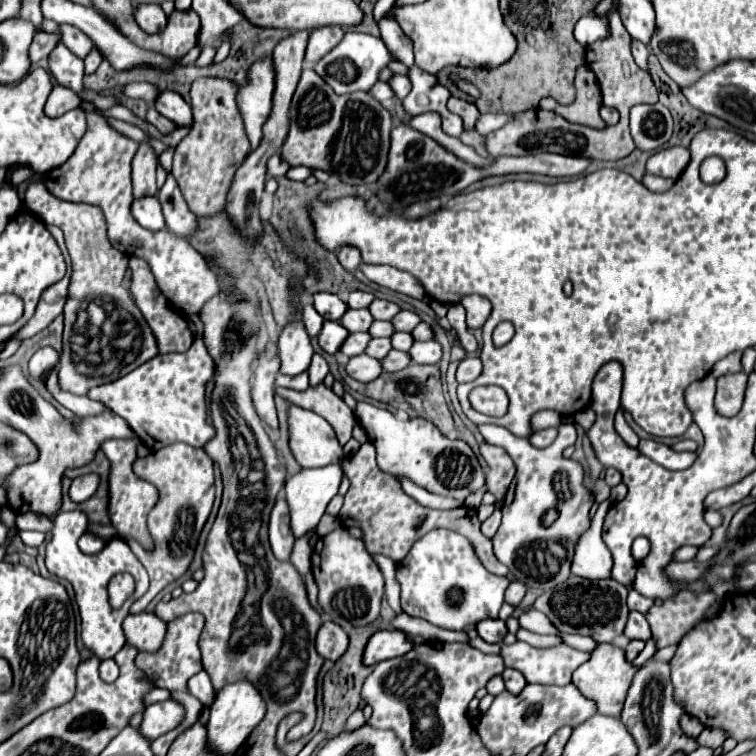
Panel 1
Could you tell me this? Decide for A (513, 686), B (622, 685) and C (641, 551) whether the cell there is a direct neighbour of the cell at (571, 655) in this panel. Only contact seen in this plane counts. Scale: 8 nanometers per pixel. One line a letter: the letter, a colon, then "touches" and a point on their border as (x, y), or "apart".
A: touches (519, 672)
B: touches (578, 666)
C: apart

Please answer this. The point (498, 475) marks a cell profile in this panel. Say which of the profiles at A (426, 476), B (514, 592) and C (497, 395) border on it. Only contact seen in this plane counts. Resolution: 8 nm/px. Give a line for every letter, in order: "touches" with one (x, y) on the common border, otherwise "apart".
A: touches (484, 478)
B: apart
C: apart

